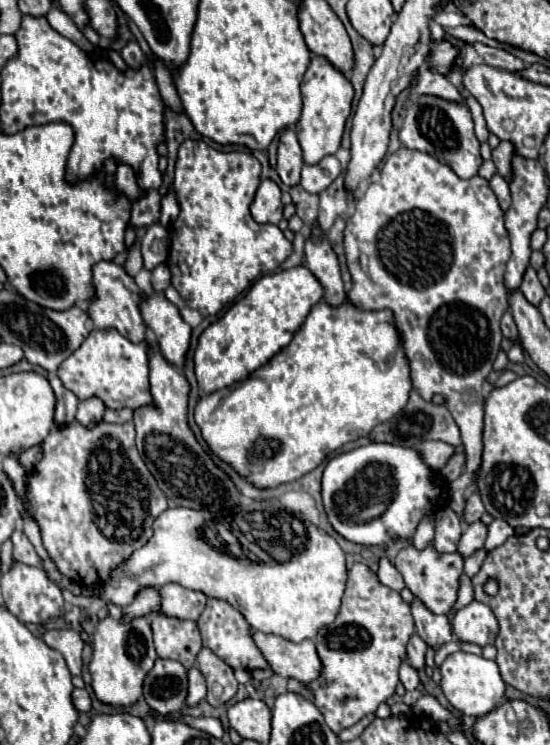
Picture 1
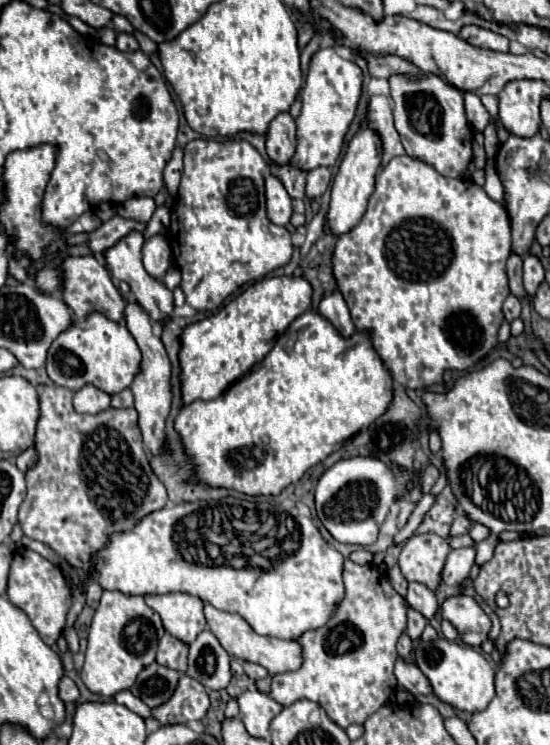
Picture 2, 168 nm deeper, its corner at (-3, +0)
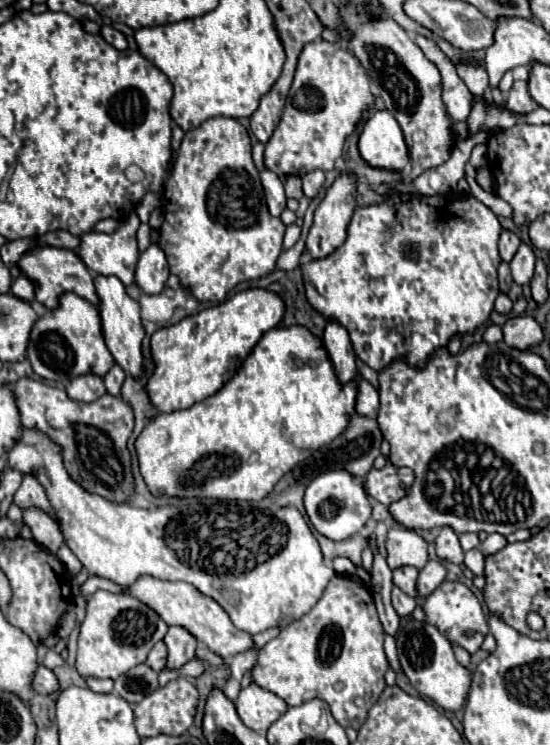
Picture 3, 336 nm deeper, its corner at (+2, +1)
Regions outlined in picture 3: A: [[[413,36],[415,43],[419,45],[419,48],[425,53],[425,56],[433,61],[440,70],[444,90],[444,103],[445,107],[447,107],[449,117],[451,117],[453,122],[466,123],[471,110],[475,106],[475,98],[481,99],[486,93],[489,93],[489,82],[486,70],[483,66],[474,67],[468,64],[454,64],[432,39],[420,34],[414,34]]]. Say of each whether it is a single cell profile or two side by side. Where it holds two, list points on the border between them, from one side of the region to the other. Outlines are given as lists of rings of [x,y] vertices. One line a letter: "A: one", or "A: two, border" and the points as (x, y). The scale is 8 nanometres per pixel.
A: two, border (456, 64), (456, 73), (475, 97)

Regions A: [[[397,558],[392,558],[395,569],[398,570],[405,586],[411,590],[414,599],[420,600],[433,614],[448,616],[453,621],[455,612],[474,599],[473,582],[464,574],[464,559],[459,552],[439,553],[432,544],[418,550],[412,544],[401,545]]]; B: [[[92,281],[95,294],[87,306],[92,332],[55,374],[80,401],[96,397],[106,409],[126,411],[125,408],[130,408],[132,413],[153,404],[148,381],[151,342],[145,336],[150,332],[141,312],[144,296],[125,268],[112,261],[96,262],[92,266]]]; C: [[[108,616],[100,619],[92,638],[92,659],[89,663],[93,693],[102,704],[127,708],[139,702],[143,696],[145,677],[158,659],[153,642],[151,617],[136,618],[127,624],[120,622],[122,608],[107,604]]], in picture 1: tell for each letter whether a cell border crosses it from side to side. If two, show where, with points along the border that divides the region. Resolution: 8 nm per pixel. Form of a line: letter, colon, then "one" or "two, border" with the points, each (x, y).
A: two, border (463, 572), (460, 575), (456, 600), (448, 615)
B: two, border (93, 328), (100, 330), (116, 329), (134, 342), (147, 340)
C: one

